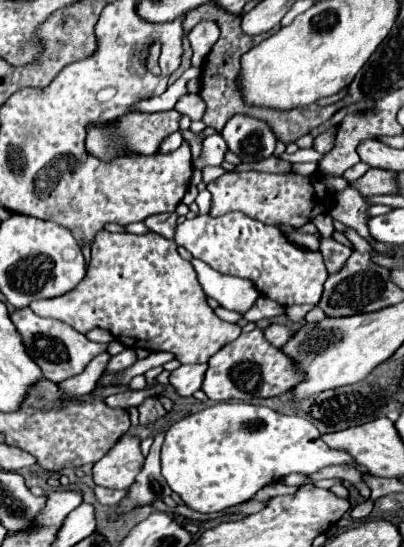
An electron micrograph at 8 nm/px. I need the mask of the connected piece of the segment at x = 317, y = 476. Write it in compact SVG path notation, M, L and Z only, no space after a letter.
M335 465L335 467L325 467L325 469L319 469L317 473L309 475L309 481L311 481L311 483L315 483L315 481L321 481L321 479L329 479L329 477L339 477L339 479L351 481L351 483L353 483L353 485L361 491L361 495L363 495L365 499L369 499L369 495L371 495L369 487L361 481L361 471L357 471L355 467L351 469L349 465L347 465L347 467L345 467L345 465Z

